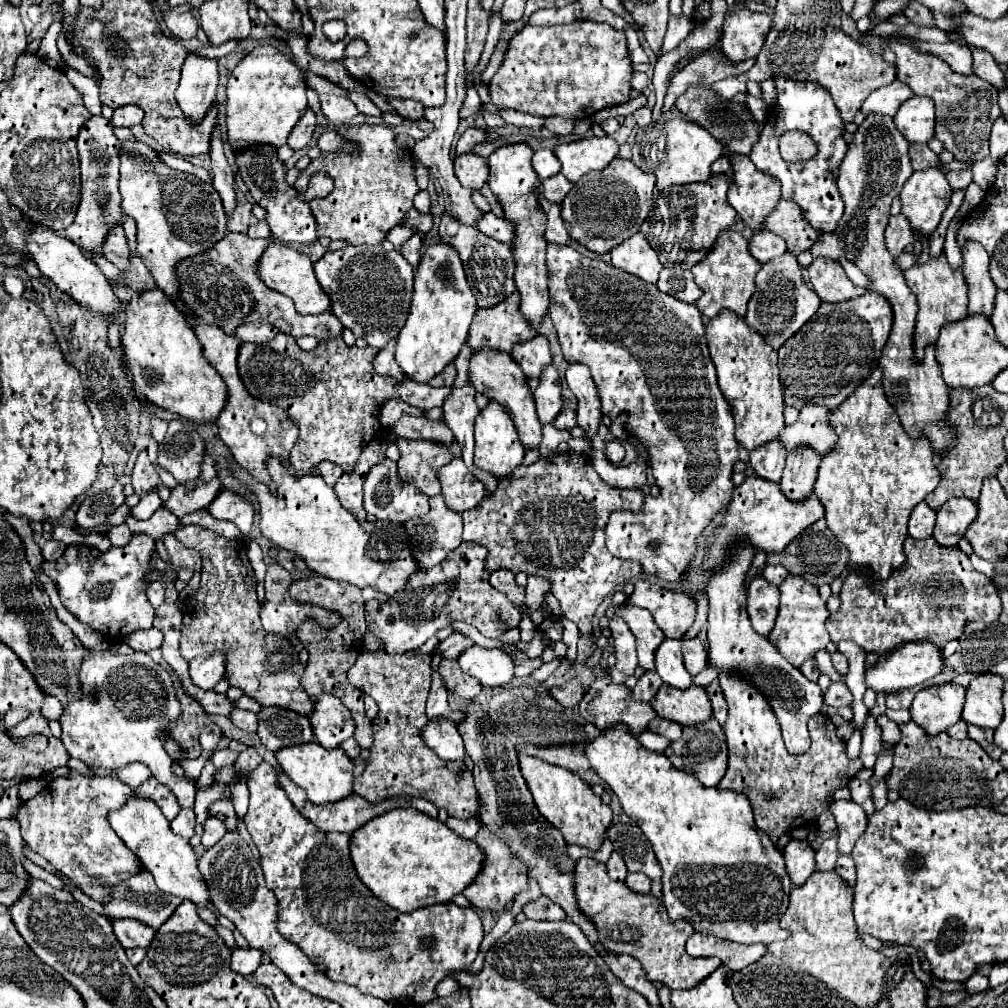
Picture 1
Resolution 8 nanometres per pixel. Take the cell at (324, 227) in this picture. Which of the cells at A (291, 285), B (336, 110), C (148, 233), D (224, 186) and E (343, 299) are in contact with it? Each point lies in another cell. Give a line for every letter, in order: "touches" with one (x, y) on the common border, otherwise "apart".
A: apart
B: touches (344, 124)
C: apart
D: apart
E: touches (364, 244)

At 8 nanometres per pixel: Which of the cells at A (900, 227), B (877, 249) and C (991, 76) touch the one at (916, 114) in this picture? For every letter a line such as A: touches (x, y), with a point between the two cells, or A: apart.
A: apart
B: touches (899, 131)
C: apart

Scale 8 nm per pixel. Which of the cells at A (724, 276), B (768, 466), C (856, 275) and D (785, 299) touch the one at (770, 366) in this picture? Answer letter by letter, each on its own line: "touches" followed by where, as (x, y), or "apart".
A: touches (728, 310)
B: touches (763, 444)
C: apart
D: touches (759, 334)

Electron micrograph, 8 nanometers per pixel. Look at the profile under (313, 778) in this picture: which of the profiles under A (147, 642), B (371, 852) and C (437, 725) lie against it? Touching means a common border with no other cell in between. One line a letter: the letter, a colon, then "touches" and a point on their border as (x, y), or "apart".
A: apart
B: apart
C: apart

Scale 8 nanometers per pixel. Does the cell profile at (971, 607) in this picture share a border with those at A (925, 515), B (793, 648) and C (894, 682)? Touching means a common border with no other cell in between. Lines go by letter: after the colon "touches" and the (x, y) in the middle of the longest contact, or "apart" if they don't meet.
A: touches (920, 539)
B: touches (826, 628)
C: touches (912, 641)

